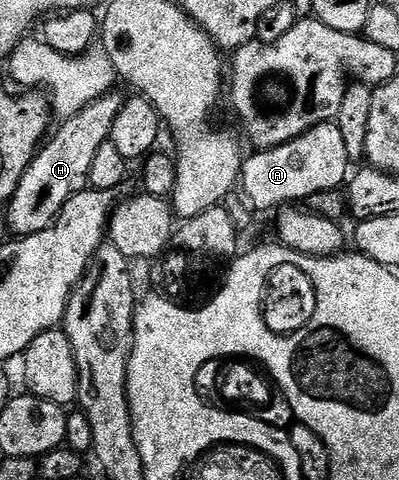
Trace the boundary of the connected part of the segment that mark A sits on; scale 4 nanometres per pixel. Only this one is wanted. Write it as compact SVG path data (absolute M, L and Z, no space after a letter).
M329 121L311 127L297 139L291 139L268 151L257 150L243 160L239 186L245 200L257 212L268 211L271 207L283 208L292 205L295 199L311 200L313 195L321 195L323 191L334 191L345 186L349 178L350 160L346 153L346 144L342 137L339 122Z

